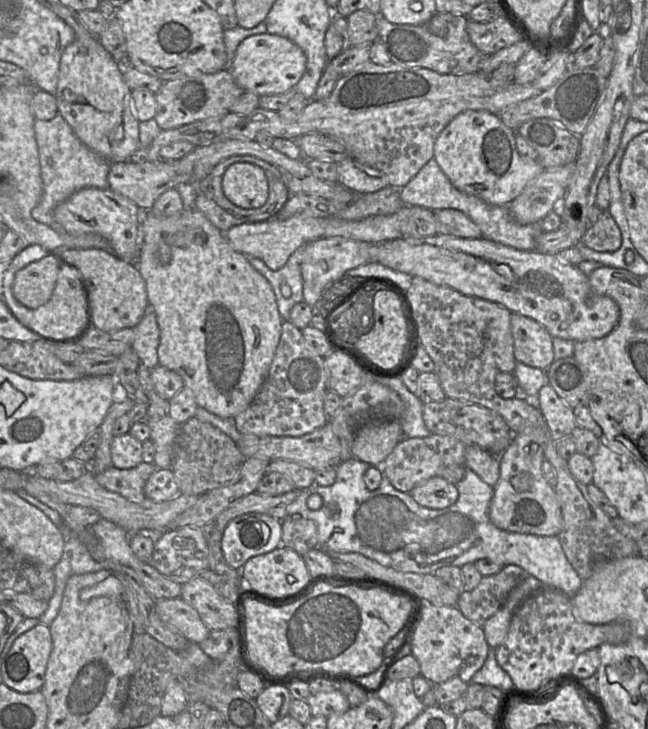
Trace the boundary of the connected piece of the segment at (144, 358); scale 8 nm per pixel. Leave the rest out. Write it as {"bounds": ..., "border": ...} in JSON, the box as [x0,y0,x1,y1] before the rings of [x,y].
{"bounds":[132,304,159,369],"border":[[[148,304],[139,323],[132,328],[135,339],[132,348],[137,353],[141,363],[148,369],[158,365],[157,348],[159,345],[159,327],[153,307]]]}

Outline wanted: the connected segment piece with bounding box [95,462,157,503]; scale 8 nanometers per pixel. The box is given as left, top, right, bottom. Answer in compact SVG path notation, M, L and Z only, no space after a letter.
M145 462L129 469L110 466L96 474L95 480L103 488L118 493L129 501L140 503L146 499L144 493L146 481L156 469L154 463Z

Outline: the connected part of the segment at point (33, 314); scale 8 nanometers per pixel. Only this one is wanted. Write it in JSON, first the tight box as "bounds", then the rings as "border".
{"bounds":[2,244,89,338],"border":[[[31,244],[19,252],[11,260],[10,266],[4,274],[2,299],[16,319],[30,330],[41,336],[53,338],[70,337],[78,333],[88,320],[89,300],[79,270],[62,263],[51,298],[38,308],[28,308],[19,303],[13,296],[13,282],[16,273],[26,265],[38,261],[50,253],[53,252],[49,252],[39,245]]]}

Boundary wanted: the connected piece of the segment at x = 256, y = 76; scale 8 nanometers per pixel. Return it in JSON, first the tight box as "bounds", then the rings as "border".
{"bounds":[230,33,307,96],"border":[[[270,33],[252,35],[237,47],[230,72],[234,82],[243,90],[258,96],[280,95],[295,87],[306,69],[307,58],[302,49],[290,39]]]}

